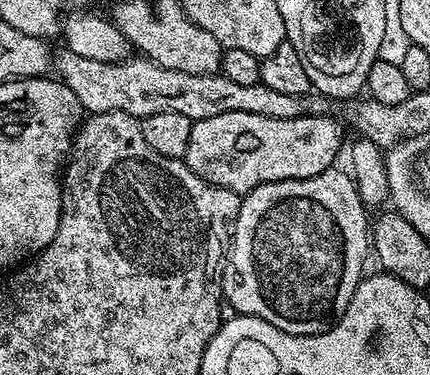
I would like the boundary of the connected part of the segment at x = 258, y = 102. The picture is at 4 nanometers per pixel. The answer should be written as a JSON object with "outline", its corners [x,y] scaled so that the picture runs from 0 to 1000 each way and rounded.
{"outline":[[[140,133],[123,149],[123,192],[151,229],[160,229],[160,240],[170,240],[170,251],[179,251],[179,272],[188,272],[193,296],[202,304],[288,299],[330,315],[347,304],[400,299],[430,304],[430,315],[451,325],[498,315],[505,304],[607,304],[616,315],[691,315],[721,299],[742,304],[753,296],[753,269],[742,261],[733,261],[721,277],[721,264],[681,251],[651,251],[607,221],[560,229],[553,219],[533,219],[533,208],[509,192],[421,197],[421,187],[393,187],[340,155],[314,157],[298,155],[253,171]]]}

